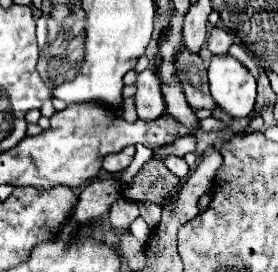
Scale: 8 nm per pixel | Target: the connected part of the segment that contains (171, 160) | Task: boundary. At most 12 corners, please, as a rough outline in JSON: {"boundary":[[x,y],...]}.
{"boundary":[[166,156],[162,160],[178,178],[188,176],[184,158]]}

